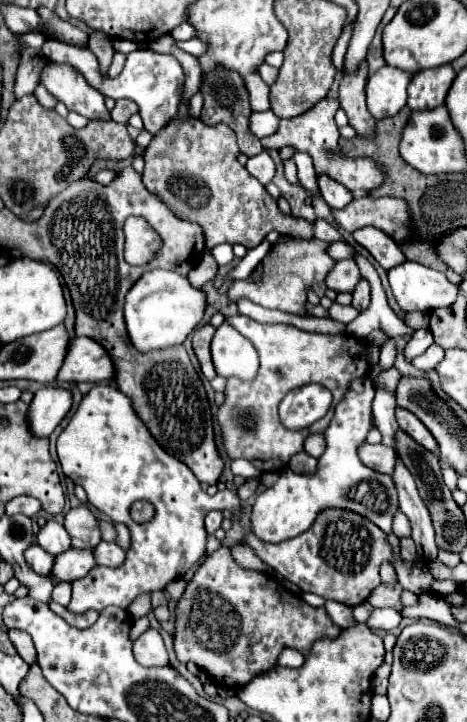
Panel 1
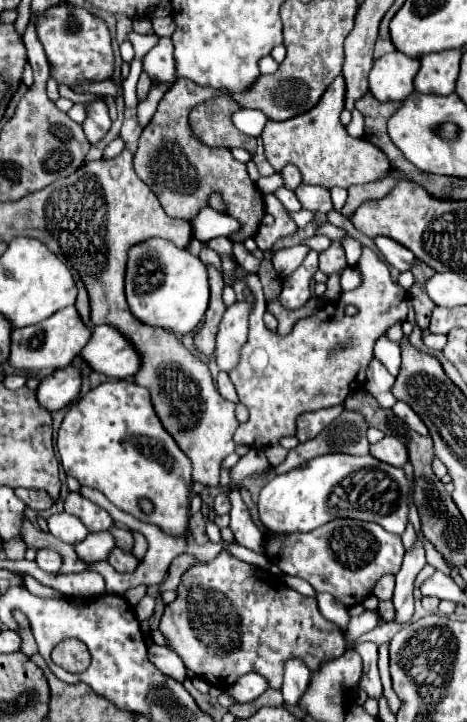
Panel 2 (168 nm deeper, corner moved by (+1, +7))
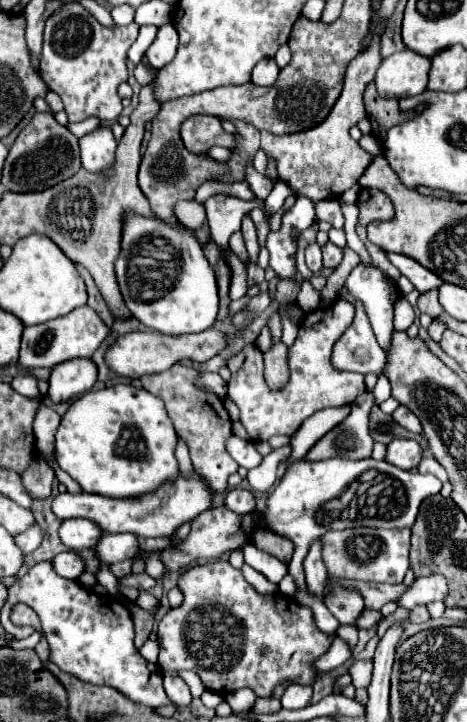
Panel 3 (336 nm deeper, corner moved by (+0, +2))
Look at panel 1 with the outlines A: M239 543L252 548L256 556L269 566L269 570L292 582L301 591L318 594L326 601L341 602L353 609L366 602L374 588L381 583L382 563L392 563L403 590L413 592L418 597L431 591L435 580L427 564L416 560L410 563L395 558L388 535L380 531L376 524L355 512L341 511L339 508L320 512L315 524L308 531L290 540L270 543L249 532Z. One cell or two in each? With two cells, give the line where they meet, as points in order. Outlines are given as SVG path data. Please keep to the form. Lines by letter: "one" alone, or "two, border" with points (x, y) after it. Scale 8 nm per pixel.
A: one

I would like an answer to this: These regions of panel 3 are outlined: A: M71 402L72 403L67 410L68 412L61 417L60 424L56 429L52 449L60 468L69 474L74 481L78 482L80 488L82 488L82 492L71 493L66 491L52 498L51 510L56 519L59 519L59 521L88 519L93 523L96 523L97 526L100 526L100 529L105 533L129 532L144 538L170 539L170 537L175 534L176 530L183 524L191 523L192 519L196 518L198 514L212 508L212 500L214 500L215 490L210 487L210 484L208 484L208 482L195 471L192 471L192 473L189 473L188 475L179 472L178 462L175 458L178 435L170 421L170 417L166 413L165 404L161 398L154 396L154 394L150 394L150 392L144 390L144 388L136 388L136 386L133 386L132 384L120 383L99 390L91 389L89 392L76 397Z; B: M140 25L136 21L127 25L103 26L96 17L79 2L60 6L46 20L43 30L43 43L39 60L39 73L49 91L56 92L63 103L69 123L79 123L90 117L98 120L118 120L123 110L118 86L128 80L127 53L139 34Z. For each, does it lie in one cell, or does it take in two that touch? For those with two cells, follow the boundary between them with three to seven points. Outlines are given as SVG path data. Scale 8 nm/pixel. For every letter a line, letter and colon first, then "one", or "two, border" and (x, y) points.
A: two, border (179, 472), (165, 480), (156, 489), (133, 497), (110, 497), (99, 493), (82, 491)
B: one

